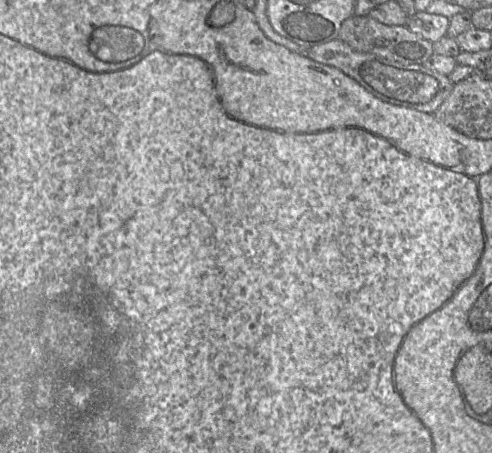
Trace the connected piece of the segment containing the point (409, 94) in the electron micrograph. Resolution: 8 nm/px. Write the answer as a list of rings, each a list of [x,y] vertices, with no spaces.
[[[339,39],[309,48],[305,54],[313,61],[338,68],[384,102],[425,113],[434,113],[454,86],[448,76],[429,70],[423,65],[403,64],[374,54],[358,52]]]

